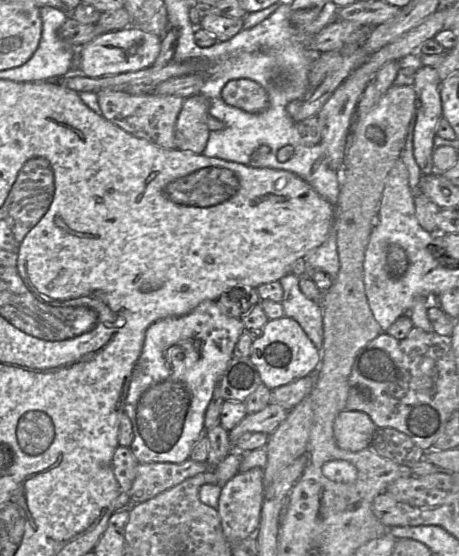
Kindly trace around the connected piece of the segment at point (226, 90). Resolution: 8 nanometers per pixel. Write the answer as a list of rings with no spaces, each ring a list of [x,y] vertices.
[[[234,79],[227,82],[221,93],[222,99],[230,106],[248,113],[259,113],[269,103],[267,91],[250,79]]]

